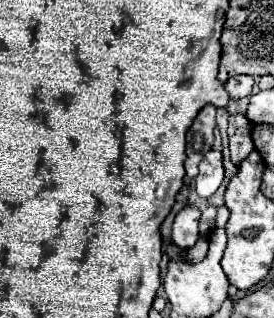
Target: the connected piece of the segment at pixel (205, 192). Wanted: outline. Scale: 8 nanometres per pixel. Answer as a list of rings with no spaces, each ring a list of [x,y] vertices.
[[[211,149],[199,163],[199,175],[195,177],[195,191],[199,197],[209,199],[223,181],[223,157],[221,151]]]

